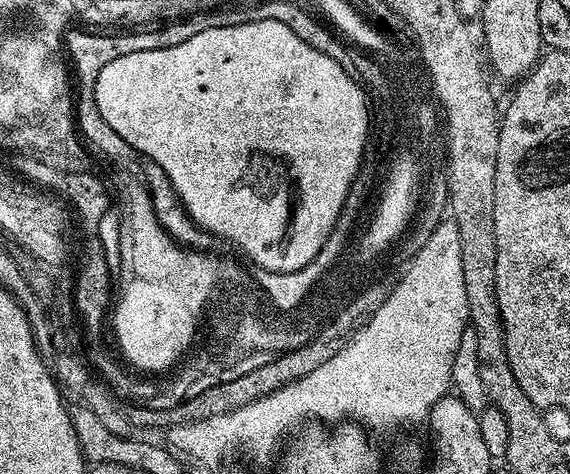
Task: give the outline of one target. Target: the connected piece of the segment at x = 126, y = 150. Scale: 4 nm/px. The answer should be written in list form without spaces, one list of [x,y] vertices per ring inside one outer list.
[[[192,18],[192,22],[180,22],[180,26],[172,26],[172,30],[160,30],[160,34],[140,34],[140,38],[127,38],[124,32],[87,34],[84,30],[67,31],[66,54],[74,71],[74,94],[78,99],[79,109],[81,106],[82,109],[88,110],[84,114],[85,122],[82,122],[78,132],[88,146],[89,144],[97,146],[110,161],[117,162],[117,167],[127,167],[127,162],[134,158],[134,151],[132,146],[126,144],[126,140],[122,140],[122,136],[118,136],[118,132],[114,132],[114,128],[110,128],[110,124],[106,124],[93,109],[96,101],[98,72],[102,72],[102,68],[106,68],[110,60],[118,60],[118,56],[126,56],[130,52],[150,52],[158,48],[174,48],[174,44],[183,44],[185,40],[190,40],[190,36],[198,36],[198,31],[190,30],[190,26],[196,26],[196,28],[200,26],[200,32],[206,32],[204,18]]]

